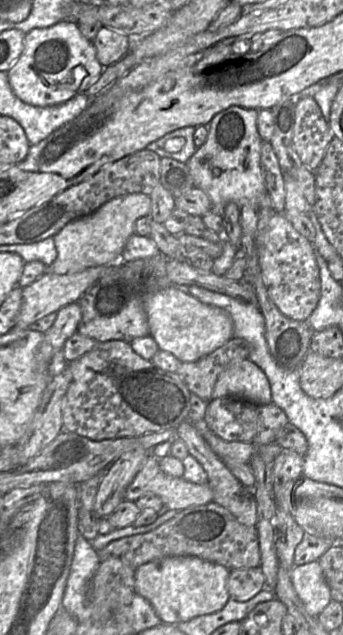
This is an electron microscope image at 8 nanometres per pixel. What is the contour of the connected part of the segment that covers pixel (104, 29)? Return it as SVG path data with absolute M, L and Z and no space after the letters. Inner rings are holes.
M102 26L93 40L96 57L105 68L124 57L132 48L132 39L107 26Z

